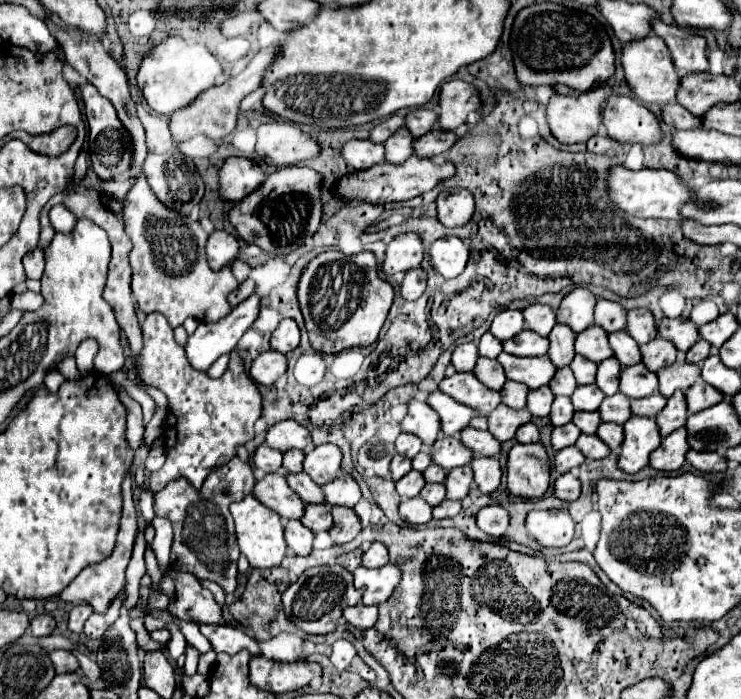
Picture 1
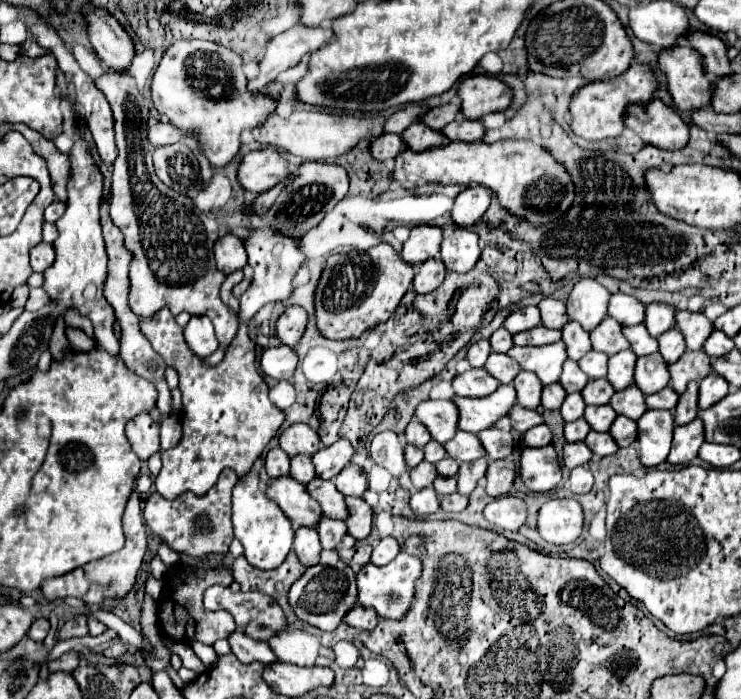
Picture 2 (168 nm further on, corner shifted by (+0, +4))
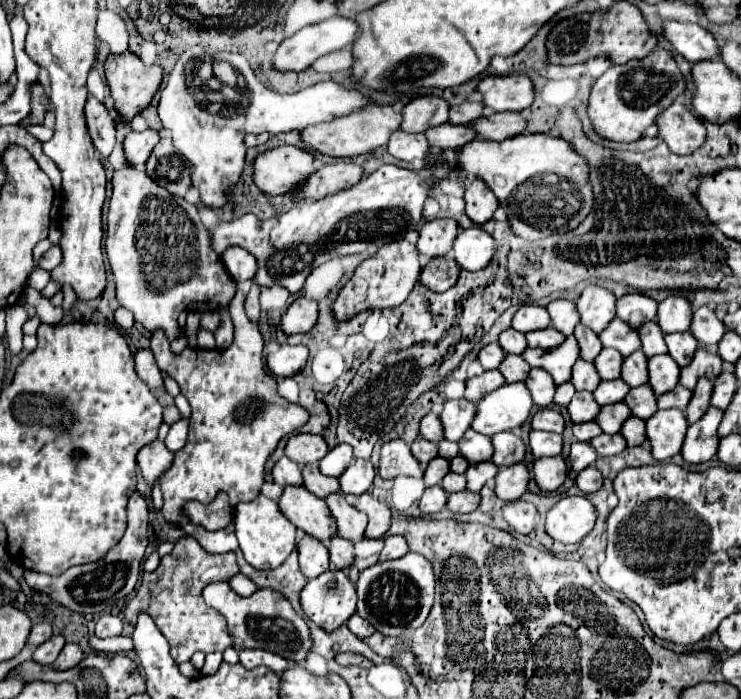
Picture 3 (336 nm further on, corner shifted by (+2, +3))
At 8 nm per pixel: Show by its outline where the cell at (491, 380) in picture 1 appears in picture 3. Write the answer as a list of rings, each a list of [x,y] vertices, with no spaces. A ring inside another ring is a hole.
[[[505,355],[505,359],[501,361],[501,375],[505,377],[507,383],[515,383],[515,381],[525,381],[529,375],[529,363],[525,359],[521,359],[519,355]]]

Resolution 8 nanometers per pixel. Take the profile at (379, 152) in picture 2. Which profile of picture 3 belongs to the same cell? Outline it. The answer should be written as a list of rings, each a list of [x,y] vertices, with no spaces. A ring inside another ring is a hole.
[[[395,131],[387,143],[387,151],[391,157],[399,159],[399,161],[423,161],[429,153],[429,143],[425,139],[423,133],[415,133],[415,135],[409,135],[409,133],[403,133],[403,131]]]

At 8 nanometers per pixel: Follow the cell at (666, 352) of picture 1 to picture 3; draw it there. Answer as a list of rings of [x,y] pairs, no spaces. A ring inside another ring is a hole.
[[[685,331],[685,333],[669,333],[669,335],[665,335],[665,343],[667,343],[669,355],[675,359],[675,363],[679,367],[689,365],[689,359],[693,357],[693,353],[697,349],[697,341],[689,331]]]

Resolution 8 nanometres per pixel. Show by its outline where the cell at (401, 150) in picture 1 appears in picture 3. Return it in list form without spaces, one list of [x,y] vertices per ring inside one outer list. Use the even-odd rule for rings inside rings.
[[[437,125],[437,127],[429,127],[429,131],[425,131],[425,137],[429,139],[431,147],[439,147],[439,149],[457,149],[463,147],[465,143],[473,141],[477,135],[475,131],[471,131],[465,125]]]

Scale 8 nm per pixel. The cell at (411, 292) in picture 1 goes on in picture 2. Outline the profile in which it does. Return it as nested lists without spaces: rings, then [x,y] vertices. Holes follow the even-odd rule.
[[[427,260],[419,266],[415,280],[413,280],[413,288],[419,294],[427,294],[433,292],[441,286],[441,282],[445,280],[445,272],[447,268],[443,266],[441,260]]]

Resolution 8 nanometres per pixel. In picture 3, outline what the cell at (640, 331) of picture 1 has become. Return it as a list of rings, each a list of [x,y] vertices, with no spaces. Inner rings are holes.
[[[667,297],[657,307],[657,325],[663,333],[687,331],[691,325],[691,305],[683,297]]]

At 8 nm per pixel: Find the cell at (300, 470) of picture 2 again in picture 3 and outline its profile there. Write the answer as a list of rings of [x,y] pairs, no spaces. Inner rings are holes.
[[[309,463],[303,467],[303,485],[319,499],[327,497],[333,491],[339,491],[339,481],[335,477],[325,477],[319,471],[317,463]]]

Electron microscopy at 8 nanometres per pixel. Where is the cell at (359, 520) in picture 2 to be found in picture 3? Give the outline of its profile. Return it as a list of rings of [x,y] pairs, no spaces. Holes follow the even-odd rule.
[[[369,493],[347,495],[345,499],[355,509],[367,513],[369,523],[367,523],[367,529],[365,529],[365,537],[367,539],[381,539],[385,535],[385,531],[389,529],[389,521],[391,521],[389,507],[385,503],[381,503],[379,499],[373,499]]]

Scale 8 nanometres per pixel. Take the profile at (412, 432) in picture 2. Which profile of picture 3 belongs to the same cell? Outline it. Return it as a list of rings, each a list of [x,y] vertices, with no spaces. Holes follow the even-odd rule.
[[[429,413],[421,419],[419,423],[419,437],[421,439],[429,439],[433,443],[439,443],[443,439],[443,429],[441,429],[441,421],[435,413]]]

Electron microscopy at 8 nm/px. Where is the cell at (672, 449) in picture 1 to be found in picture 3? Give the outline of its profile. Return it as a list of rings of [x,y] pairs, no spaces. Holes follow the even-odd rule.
[[[709,407],[707,413],[693,425],[685,435],[685,443],[681,447],[681,455],[687,463],[705,463],[717,453],[717,425],[721,421],[723,411]]]

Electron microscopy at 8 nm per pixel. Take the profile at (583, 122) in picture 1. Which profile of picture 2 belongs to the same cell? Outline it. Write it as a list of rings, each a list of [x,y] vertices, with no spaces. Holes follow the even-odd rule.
[[[633,62],[629,70],[625,70],[621,76],[613,80],[603,82],[589,82],[587,86],[579,88],[573,94],[571,100],[571,114],[573,122],[571,128],[577,136],[585,140],[603,140],[603,138],[617,138],[625,130],[625,112],[627,106],[639,104],[647,106],[651,100],[655,100],[655,90],[659,88],[659,78],[651,72],[649,64]]]

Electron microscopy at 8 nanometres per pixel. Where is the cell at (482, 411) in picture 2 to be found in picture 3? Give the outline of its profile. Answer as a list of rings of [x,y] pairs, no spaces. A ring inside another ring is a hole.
[[[509,383],[485,395],[485,399],[477,403],[477,415],[471,429],[483,435],[509,431],[523,425],[531,409],[533,401],[525,383]]]

